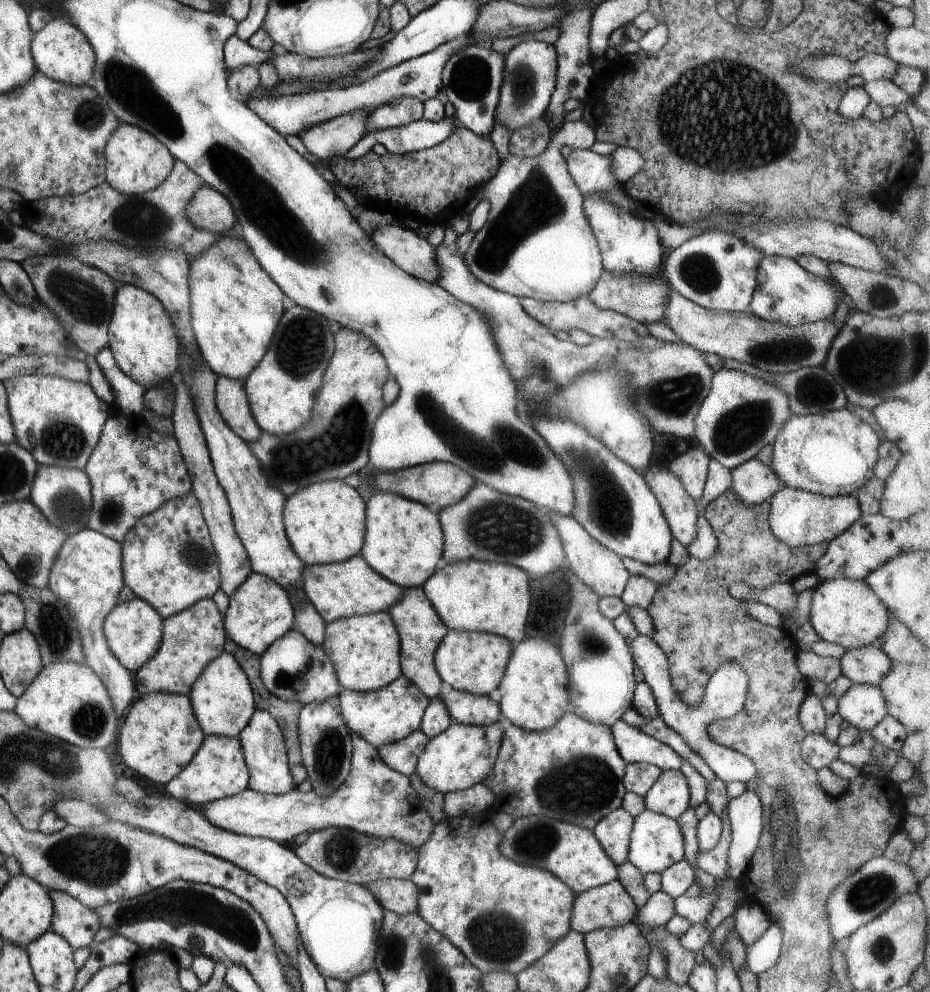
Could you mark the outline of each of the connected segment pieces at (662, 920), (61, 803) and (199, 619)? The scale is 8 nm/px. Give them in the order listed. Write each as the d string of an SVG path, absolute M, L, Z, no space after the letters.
M663 891L649 895L647 902L637 911L637 922L648 929L665 926L674 916L673 900Z
M59 799L56 800L49 811L53 811L64 823L86 827L110 821L97 806L85 800L78 799Z
M201 599L189 608L163 620L160 649L133 676L135 691L142 696L152 692L189 695L201 671L225 651L226 632L214 600Z

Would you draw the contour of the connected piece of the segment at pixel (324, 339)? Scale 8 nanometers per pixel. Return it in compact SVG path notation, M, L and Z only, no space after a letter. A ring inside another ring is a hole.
M300 306L288 308L273 333L266 354L243 386L256 423L265 432L287 436L311 418L315 395L335 350L334 322Z

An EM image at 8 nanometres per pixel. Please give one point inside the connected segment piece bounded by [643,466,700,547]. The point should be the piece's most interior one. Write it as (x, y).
(680, 510)

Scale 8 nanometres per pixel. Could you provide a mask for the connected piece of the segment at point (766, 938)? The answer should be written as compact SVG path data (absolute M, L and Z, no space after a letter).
M772 923L771 926L746 950L747 968L758 975L777 964L781 952L783 935L780 928Z

